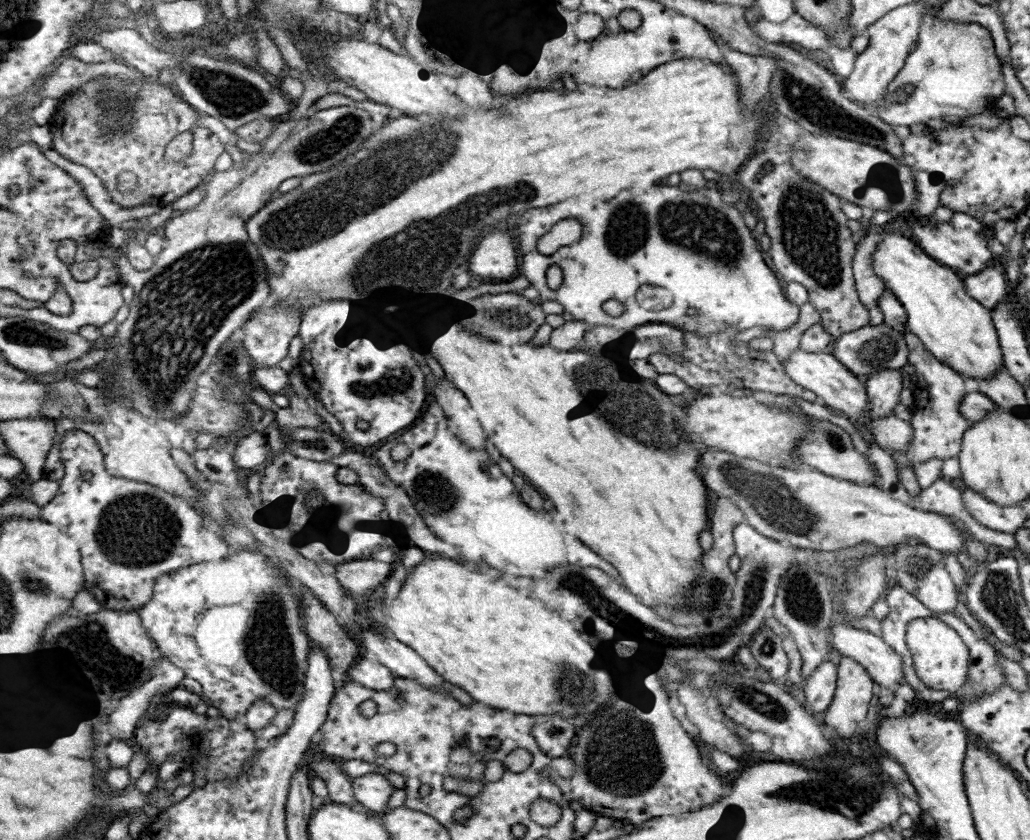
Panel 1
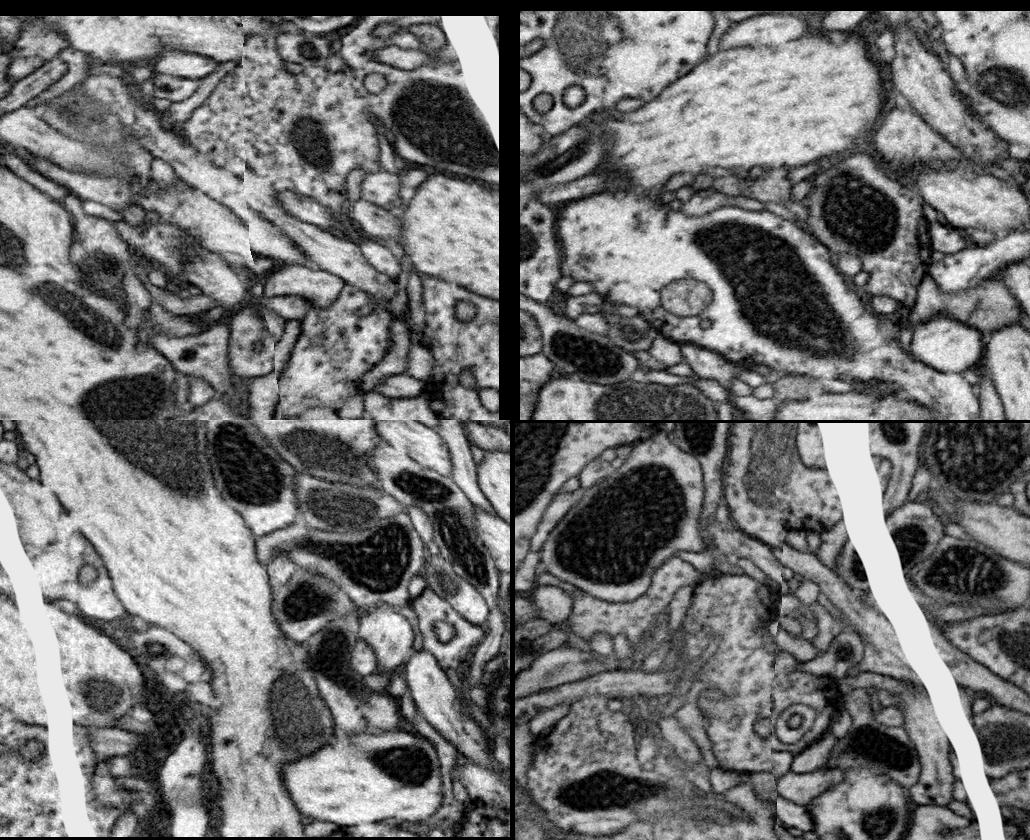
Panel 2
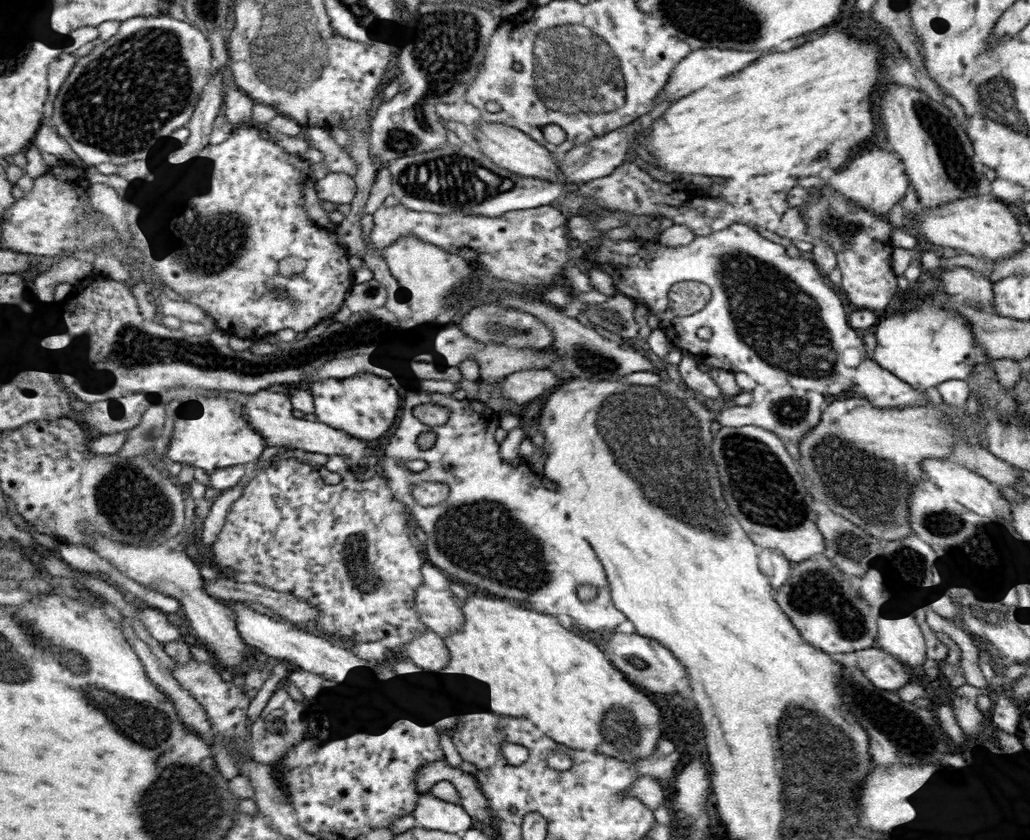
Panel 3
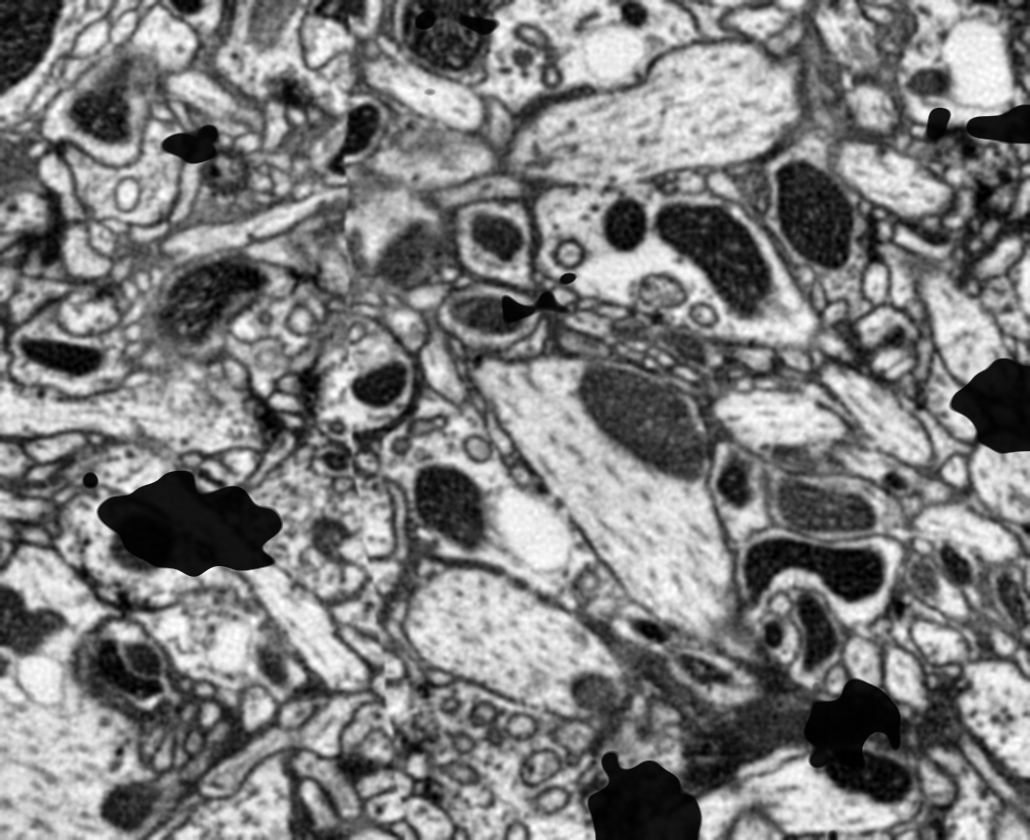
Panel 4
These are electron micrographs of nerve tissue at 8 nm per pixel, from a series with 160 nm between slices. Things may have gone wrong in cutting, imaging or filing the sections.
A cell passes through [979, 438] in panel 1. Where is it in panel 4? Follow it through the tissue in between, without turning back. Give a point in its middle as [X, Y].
[1008, 473]

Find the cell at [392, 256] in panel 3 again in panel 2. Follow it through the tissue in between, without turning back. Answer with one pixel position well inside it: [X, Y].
[924, 714]

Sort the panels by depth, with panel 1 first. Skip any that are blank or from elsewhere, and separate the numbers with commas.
1, 4, 2, 3

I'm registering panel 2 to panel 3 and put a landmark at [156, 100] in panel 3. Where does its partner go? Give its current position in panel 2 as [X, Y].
[659, 534]

